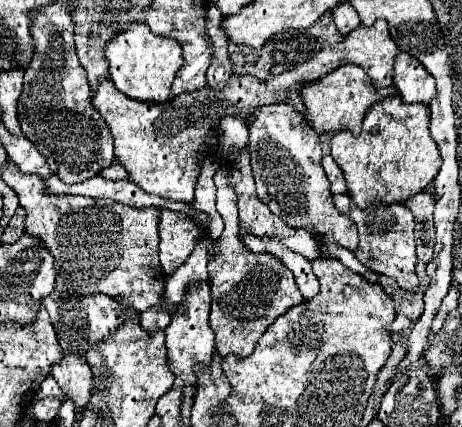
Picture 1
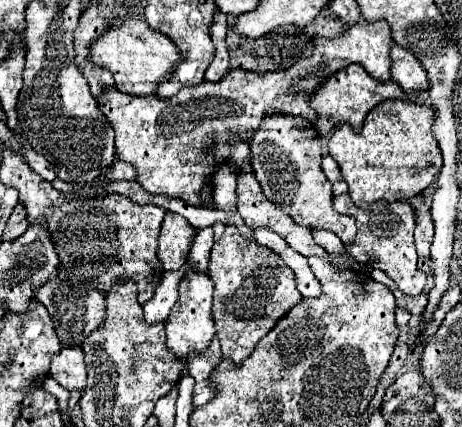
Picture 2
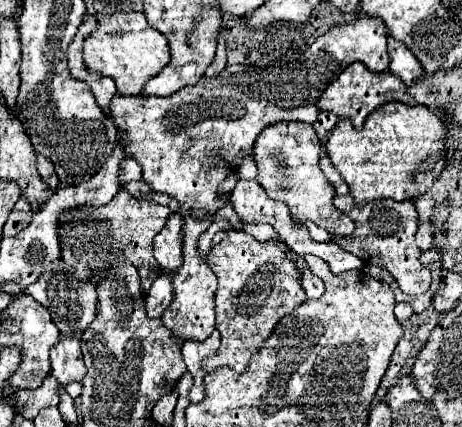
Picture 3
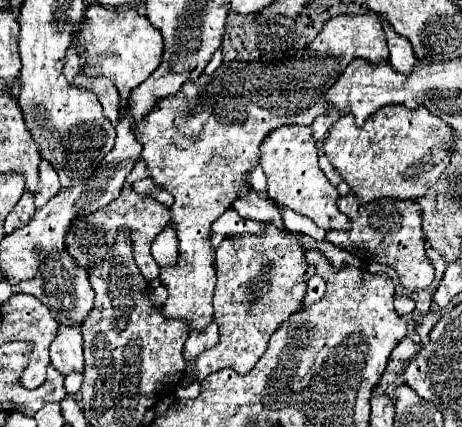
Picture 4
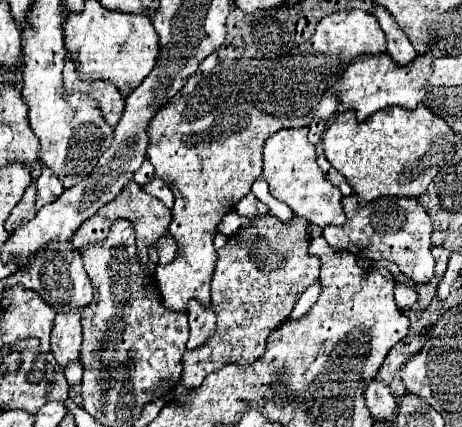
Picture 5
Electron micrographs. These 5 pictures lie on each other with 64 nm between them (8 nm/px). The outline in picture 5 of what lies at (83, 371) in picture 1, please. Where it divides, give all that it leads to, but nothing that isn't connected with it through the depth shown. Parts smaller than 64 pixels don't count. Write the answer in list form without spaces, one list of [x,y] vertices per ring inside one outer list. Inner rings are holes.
[[[80,310],[58,312],[52,328],[52,354],[60,366],[66,366],[72,360],[78,360],[82,344],[82,326]]]

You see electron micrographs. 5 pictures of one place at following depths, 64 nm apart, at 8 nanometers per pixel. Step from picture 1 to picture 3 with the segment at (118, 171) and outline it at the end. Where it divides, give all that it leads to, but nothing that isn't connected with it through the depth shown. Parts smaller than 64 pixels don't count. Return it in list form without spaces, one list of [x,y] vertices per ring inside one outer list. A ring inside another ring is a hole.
[[[128,158],[124,160],[122,164],[122,176],[120,176],[120,182],[122,184],[128,184],[132,180],[142,180],[142,166],[134,160],[134,158]]]

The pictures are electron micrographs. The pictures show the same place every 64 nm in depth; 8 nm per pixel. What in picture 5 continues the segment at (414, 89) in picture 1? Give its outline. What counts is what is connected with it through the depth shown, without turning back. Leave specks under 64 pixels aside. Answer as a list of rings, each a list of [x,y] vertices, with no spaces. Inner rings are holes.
[[[374,6],[374,16],[378,18],[378,24],[380,28],[384,30],[386,34],[386,42],[388,42],[388,54],[392,56],[394,62],[398,64],[408,64],[414,56],[416,56],[416,50],[414,46],[410,44],[408,36],[402,32],[402,28],[396,24],[394,16],[388,14],[382,6]]]

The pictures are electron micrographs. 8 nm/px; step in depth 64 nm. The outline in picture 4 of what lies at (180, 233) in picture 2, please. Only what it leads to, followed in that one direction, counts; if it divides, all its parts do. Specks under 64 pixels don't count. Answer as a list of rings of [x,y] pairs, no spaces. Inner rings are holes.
[[[166,226],[152,242],[152,256],[158,266],[172,266],[178,258],[178,238],[172,226]]]

